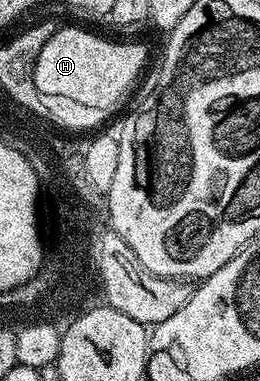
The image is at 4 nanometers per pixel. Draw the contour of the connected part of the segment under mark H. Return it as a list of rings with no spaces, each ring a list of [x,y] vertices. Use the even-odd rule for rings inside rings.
[[[56,27],[55,33],[49,38],[50,44],[43,49],[38,66],[39,87],[44,92],[60,92],[72,96],[84,104],[106,105],[112,100],[126,99],[127,91],[135,84],[135,79],[143,72],[143,63],[147,60],[147,52],[139,44],[122,44],[119,40],[106,40],[95,32],[86,32],[83,28]]]

